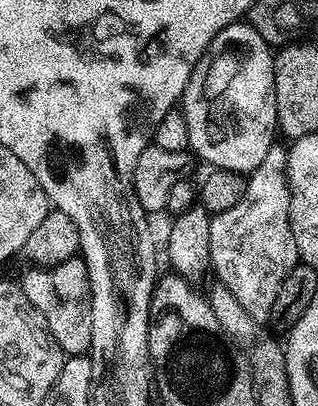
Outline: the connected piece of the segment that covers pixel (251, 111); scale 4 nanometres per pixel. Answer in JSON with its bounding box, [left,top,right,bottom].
[182,21,278,175]

